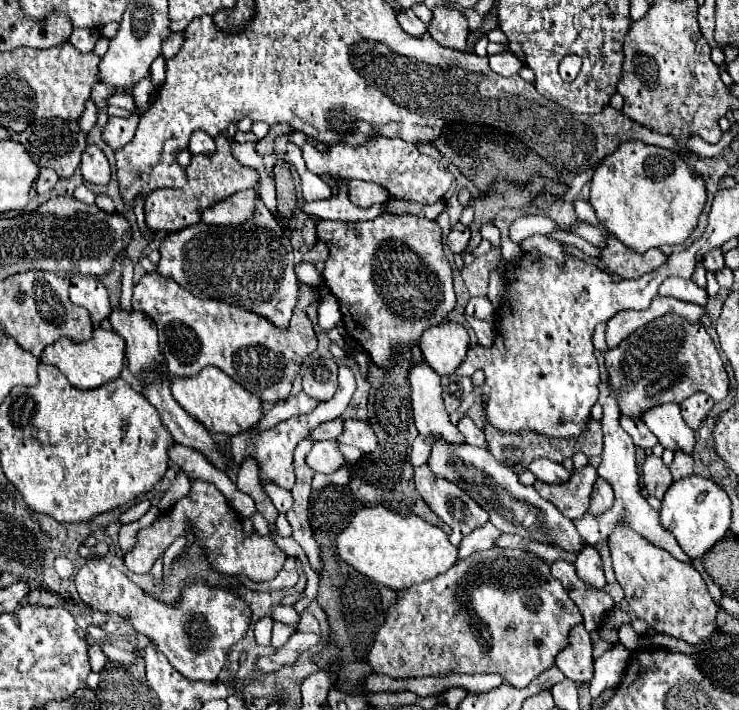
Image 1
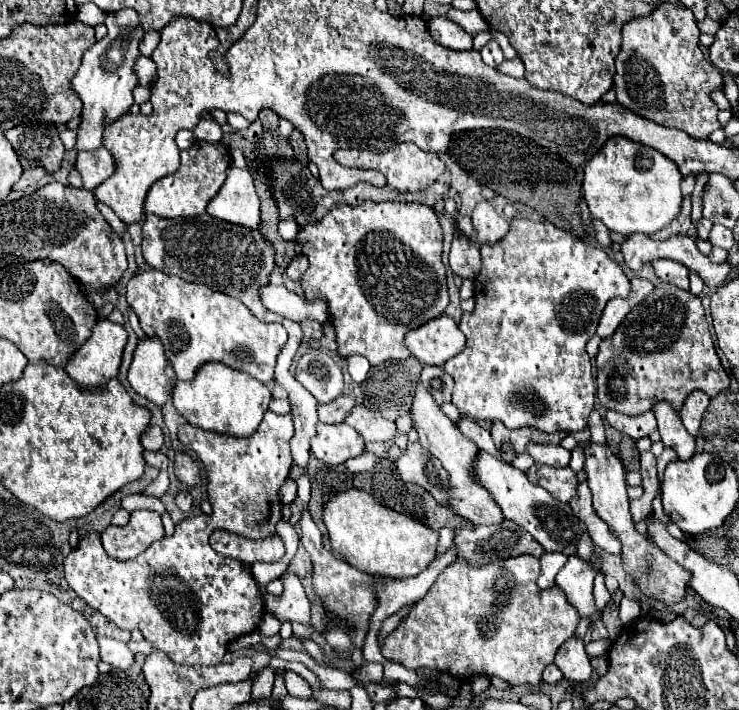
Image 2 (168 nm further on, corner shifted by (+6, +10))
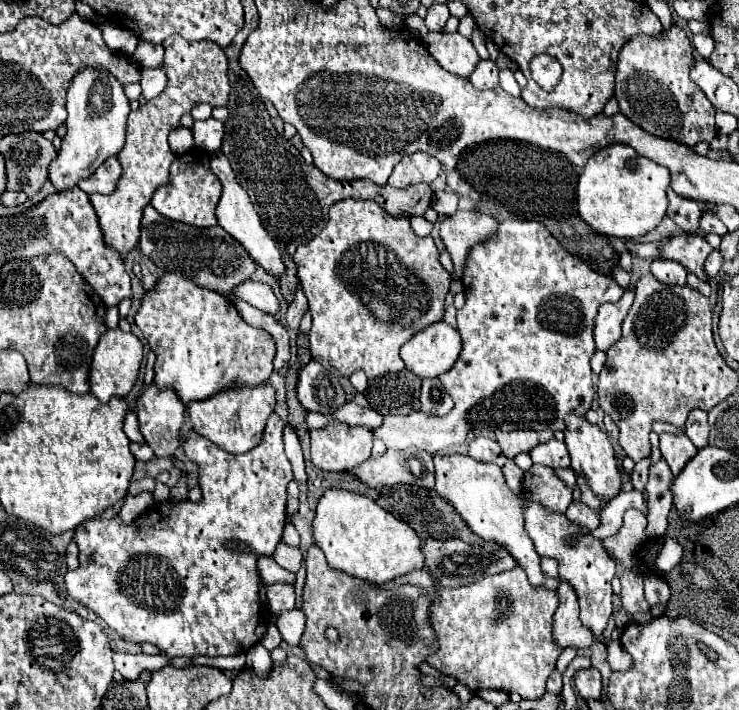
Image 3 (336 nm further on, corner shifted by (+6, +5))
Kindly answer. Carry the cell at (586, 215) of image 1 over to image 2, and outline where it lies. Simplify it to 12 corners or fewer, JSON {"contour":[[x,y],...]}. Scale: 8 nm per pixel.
{"contour":[[592,221],[596,241],[608,249],[612,245],[610,231],[598,223]]}

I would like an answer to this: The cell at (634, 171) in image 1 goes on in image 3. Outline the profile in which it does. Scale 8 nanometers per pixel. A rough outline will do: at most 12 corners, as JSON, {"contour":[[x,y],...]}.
{"contour":[[610,144],[577,184],[582,220],[636,240],[666,216],[670,172]]}

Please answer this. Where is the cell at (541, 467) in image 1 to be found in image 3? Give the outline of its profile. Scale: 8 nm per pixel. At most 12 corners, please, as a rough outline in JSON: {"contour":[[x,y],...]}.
{"contour":[[552,438],[532,448],[534,464],[570,466],[566,444]]}

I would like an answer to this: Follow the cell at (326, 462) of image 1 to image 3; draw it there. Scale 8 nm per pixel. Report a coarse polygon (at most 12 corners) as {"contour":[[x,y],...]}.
{"contour":[[370,428],[310,430],[310,458],[346,472],[370,458]]}

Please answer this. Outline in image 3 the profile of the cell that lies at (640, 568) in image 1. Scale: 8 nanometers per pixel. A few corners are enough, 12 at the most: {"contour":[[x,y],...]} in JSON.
{"contour":[[566,418],[572,468],[608,504],[622,474],[608,436],[586,418]]}

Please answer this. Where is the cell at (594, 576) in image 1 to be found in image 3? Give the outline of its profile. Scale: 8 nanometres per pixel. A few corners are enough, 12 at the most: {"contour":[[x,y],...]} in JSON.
{"contour":[[562,580],[554,640],[588,648],[594,634],[580,620],[574,586]]}

